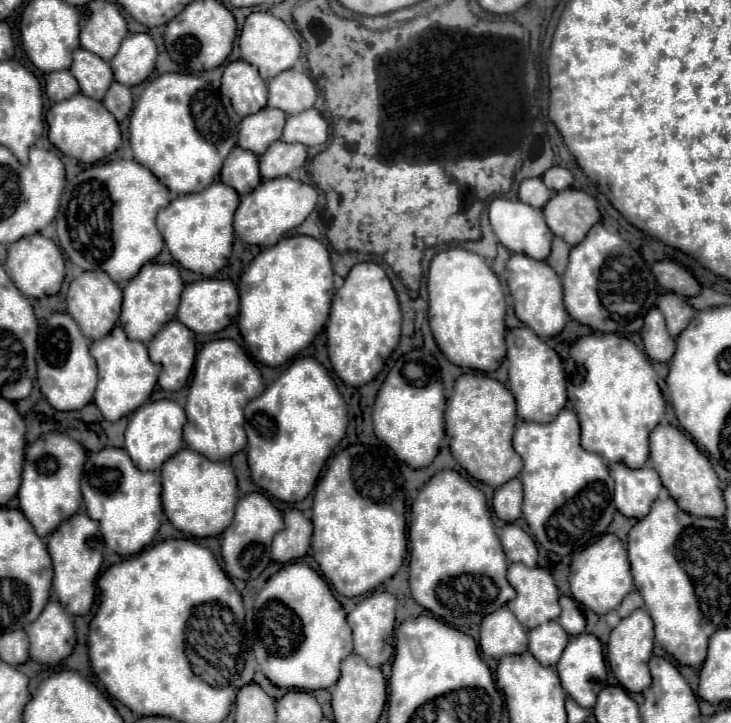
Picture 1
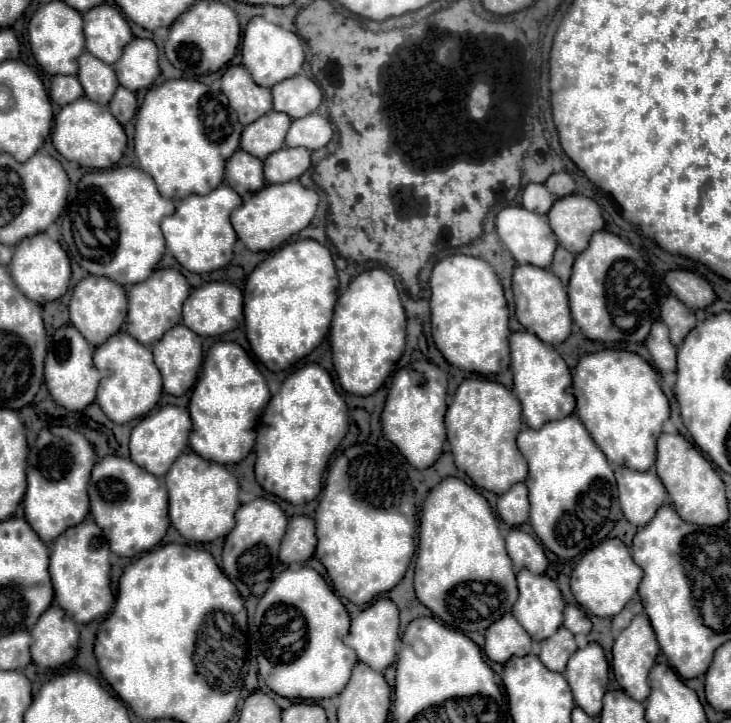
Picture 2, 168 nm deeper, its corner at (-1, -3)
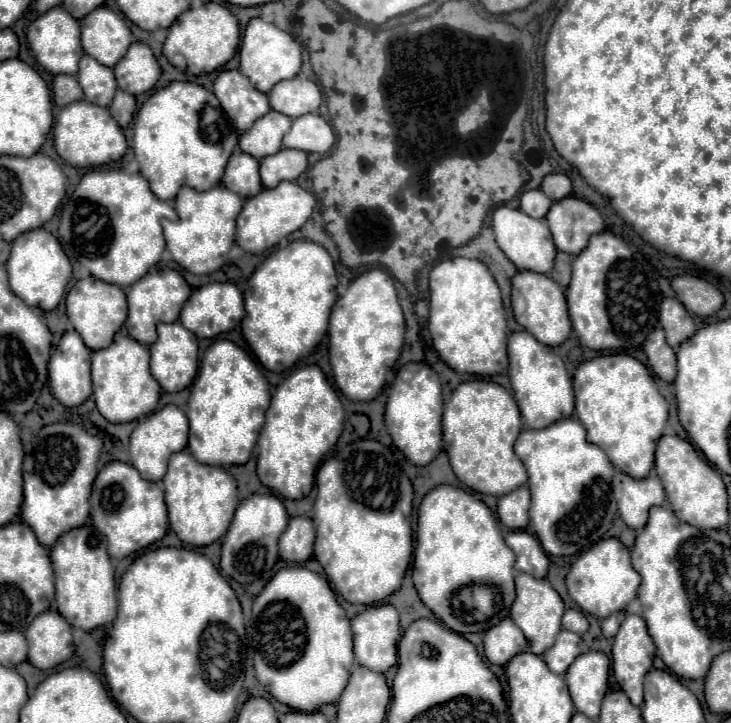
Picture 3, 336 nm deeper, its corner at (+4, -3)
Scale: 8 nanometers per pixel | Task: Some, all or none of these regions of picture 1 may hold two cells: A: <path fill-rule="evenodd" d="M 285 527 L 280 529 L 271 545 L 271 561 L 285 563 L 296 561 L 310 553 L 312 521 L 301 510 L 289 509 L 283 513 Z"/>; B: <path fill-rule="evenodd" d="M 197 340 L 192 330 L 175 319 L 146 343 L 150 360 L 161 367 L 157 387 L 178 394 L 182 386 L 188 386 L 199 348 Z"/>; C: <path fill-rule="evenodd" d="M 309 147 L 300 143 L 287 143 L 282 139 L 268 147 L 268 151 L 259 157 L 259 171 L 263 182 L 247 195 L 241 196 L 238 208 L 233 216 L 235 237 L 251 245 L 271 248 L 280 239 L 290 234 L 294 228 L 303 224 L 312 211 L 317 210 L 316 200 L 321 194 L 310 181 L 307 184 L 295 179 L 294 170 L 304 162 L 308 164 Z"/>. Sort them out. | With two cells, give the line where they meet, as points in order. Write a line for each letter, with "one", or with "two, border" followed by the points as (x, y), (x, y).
A: one
B: one
C: two, border (293, 176), (278, 177), (263, 179)

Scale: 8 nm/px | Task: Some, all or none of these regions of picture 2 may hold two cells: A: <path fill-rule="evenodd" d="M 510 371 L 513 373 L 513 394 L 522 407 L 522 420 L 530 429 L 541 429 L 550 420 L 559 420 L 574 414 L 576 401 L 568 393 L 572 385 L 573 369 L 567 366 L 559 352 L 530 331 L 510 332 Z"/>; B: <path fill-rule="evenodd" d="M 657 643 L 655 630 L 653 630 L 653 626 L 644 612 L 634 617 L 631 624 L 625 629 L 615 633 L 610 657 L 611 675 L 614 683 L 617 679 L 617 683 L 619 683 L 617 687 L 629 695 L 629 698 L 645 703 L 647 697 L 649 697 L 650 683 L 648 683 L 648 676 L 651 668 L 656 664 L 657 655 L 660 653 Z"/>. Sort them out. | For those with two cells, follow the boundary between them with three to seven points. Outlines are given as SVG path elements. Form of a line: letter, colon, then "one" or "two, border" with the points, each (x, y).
A: one
B: one

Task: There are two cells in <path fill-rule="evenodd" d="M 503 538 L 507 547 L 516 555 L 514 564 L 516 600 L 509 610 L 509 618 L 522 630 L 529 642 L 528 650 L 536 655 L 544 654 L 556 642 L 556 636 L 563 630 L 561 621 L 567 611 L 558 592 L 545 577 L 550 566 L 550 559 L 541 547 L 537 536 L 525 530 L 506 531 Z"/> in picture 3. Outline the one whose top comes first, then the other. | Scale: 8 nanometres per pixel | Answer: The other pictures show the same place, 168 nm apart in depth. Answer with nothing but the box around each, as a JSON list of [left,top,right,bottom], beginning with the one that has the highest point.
[[503,530,550,579],[509,572,567,655]]

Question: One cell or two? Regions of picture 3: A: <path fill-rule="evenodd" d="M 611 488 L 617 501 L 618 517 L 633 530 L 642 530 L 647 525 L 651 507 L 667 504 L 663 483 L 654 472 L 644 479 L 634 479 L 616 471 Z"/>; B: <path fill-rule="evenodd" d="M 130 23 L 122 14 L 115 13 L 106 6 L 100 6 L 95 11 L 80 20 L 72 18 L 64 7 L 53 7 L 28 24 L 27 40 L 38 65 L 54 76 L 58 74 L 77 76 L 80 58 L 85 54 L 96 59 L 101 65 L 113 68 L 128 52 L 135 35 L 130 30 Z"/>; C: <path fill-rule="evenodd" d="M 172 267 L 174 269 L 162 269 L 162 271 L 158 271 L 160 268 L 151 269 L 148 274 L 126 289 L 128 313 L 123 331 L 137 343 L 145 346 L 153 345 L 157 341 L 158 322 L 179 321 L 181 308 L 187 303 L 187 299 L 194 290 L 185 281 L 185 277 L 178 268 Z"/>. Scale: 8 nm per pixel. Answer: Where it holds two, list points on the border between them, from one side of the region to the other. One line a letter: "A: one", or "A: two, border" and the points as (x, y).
A: one
B: two, border (79, 20), (80, 44), (85, 53)
C: one

